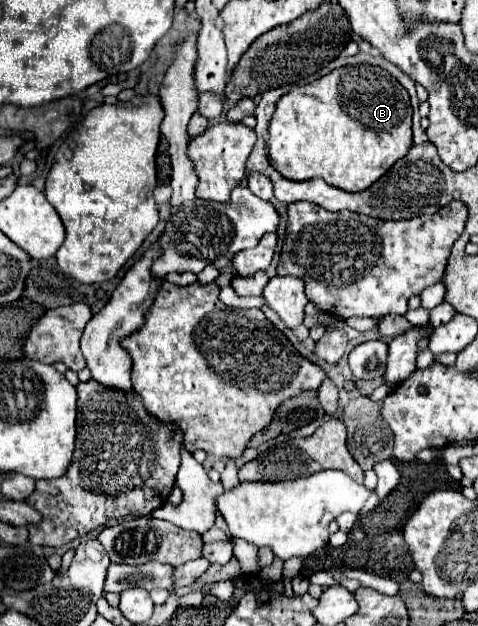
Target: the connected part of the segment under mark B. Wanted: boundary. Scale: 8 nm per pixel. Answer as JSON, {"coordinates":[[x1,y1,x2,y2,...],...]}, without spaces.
{"coordinates":[[364,63,364,65,352,65,352,67,340,67,334,69,332,73,324,75,322,79,316,79,304,87,294,87,292,91,288,91,276,105,276,111,272,115,270,127,268,127,268,157,270,157,270,165,286,179,290,181,308,181,314,177,324,179,328,185,332,187,340,187,342,191,364,191,368,189,372,183,376,183,376,179,380,179,396,161,404,159,404,155,408,153,408,149,412,147,412,107,410,107,410,95,408,91,400,85,400,79,408,79,404,73,400,73,400,69,396,69,392,63,384,63,384,65,372,65,372,63]]}

